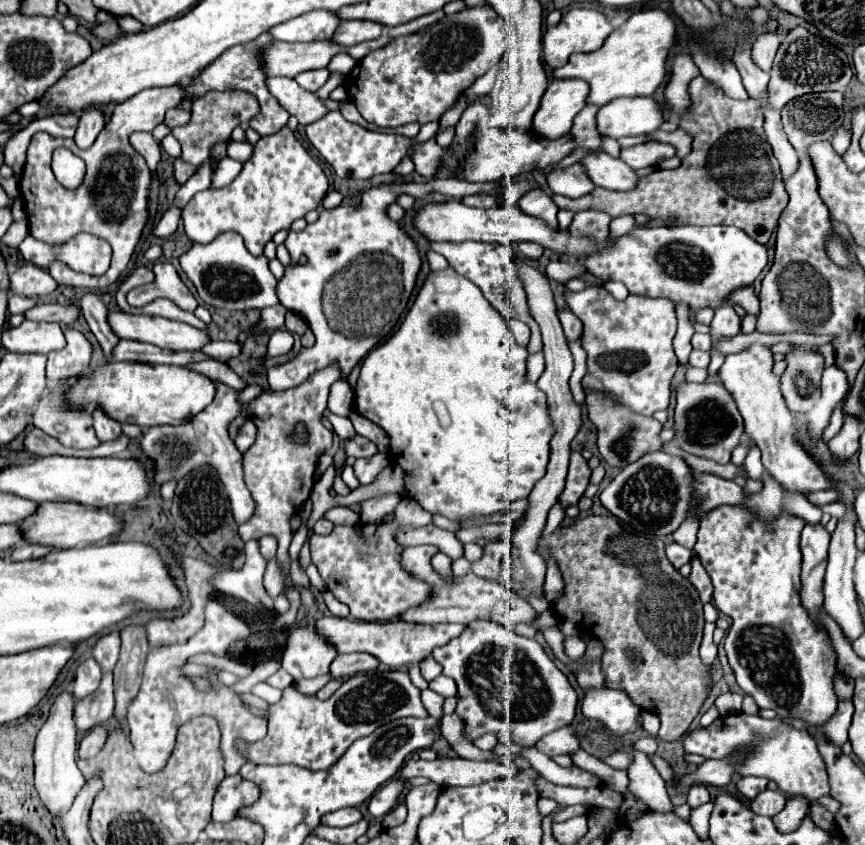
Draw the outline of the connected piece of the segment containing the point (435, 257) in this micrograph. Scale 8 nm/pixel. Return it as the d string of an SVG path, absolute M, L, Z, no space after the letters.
M433 250L427 252L426 258L432 270L439 271L449 267L447 260Z

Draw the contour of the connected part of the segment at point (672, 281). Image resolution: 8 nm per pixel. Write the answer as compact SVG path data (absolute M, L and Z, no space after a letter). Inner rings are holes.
M684 225L633 229L629 235L621 237L621 243L617 243L613 251L591 255L583 261L583 267L603 283L625 283L629 293L687 303L689 321L693 323L699 309L717 309L727 303L733 291L753 285L767 263L767 247L737 227Z

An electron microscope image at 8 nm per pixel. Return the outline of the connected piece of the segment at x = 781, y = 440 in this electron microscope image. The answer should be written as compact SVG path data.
M753 345L745 353L727 355L719 371L721 383L737 399L737 407L745 419L745 433L757 443L763 455L765 469L789 491L805 493L817 489L831 489L833 481L825 477L821 467L795 441L795 419L785 405L779 389L779 377L771 373L773 353L763 345Z

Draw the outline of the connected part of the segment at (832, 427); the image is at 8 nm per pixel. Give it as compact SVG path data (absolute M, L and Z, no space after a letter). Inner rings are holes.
M838 405L831 416L829 425L823 433L823 440L828 443L841 429L844 422L844 415L841 411L841 406Z

